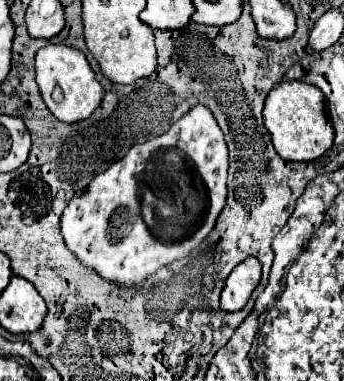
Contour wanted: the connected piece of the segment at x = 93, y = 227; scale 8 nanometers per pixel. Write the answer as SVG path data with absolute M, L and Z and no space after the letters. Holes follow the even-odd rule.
M198 104L162 136L132 146L122 160L78 192L60 218L62 238L86 268L118 288L120 298L134 298L148 276L188 256L212 232L226 204L226 172L228 148L222 130L212 112ZM142 184L144 204L152 208L150 222L156 232L142 220Z

